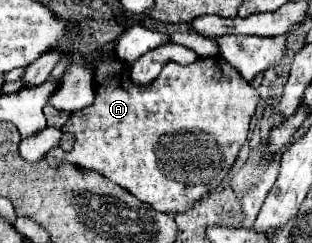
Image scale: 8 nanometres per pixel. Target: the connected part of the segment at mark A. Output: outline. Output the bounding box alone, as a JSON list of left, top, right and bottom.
[46,56,258,212]

